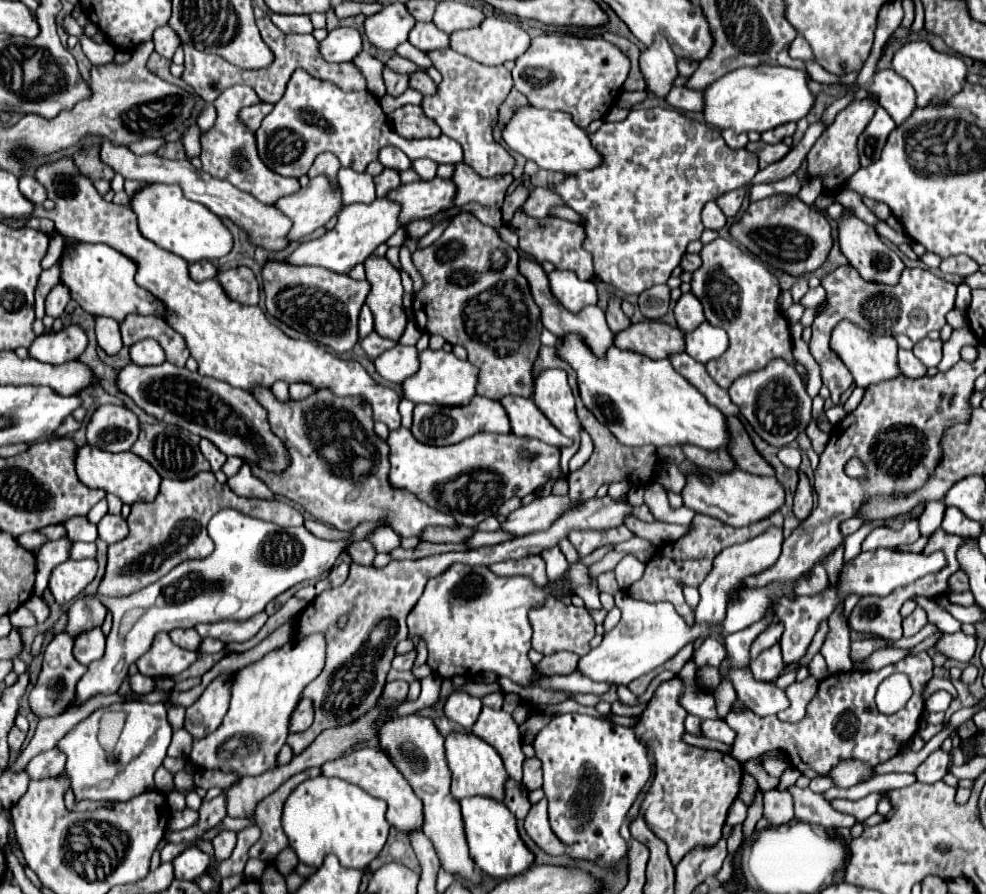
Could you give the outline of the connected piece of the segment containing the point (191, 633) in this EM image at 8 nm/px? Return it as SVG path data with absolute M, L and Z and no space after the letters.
M174 628L170 632L170 638L176 646L186 648L186 650L198 650L200 644L200 636L196 630L182 630L182 628Z

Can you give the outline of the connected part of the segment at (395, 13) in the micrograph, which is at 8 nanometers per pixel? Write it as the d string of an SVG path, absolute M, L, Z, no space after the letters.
M394 2L364 20L364 36L380 50L394 50L408 40L408 32L414 24L416 22L406 12L406 6Z

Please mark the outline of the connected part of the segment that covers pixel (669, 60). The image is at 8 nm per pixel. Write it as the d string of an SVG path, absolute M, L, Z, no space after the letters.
M656 38L656 42L642 52L640 70L644 74L646 86L658 96L664 98L672 86L672 80L678 76L676 70L676 54L670 50L664 38Z

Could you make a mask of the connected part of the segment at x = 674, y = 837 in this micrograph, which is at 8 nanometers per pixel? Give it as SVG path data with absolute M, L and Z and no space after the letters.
M680 676L660 682L644 712L632 726L638 740L642 740L646 750L654 756L654 776L640 804L640 812L648 828L666 842L674 866L694 846L712 846L720 840L726 812L738 796L742 778L742 766L730 754L702 750L684 742L684 720L688 712L680 704L682 694L684 680Z

